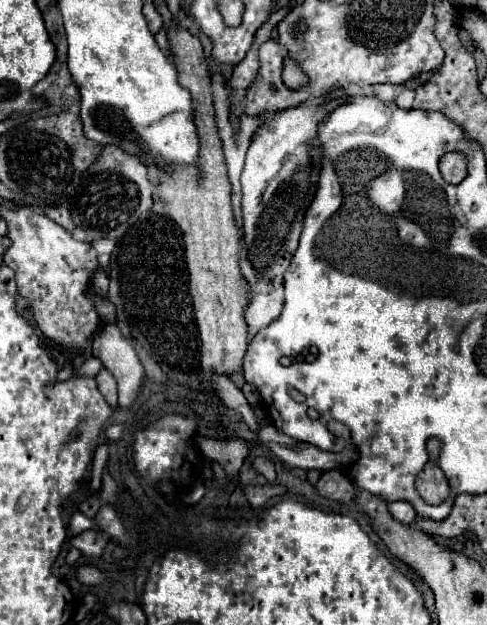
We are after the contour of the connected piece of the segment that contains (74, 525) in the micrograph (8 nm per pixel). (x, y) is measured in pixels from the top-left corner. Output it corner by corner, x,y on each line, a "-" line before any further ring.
74,513
70,517
70,523
68,523
68,529
70,529
70,535
80,535
82,531
88,531
88,529
98,529
96,523
92,519
86,519
86,515
82,513

